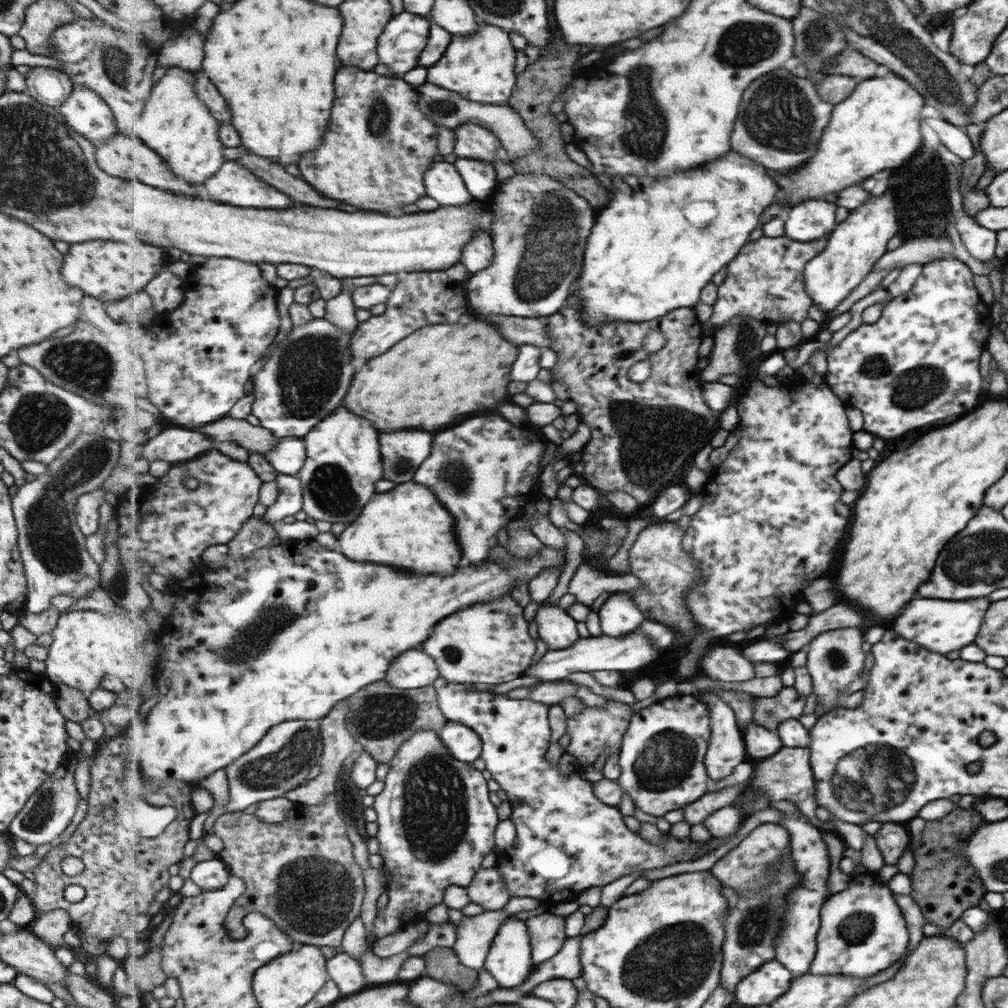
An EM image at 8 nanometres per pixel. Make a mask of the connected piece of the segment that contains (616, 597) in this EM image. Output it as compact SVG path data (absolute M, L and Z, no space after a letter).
M626 591L610 594L599 610L599 617L602 634L613 638L631 636L647 620L633 595Z

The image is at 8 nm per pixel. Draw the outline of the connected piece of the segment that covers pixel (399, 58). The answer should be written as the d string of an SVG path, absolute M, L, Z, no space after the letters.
M405 10L395 15L381 36L381 62L396 76L417 68L420 54L429 42L431 28L430 17Z

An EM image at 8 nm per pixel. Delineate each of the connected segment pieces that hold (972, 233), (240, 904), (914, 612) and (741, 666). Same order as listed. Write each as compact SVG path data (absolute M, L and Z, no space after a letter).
M949 179L948 189L952 217L955 219L955 230L960 241L969 253L979 263L989 263L994 257L996 232L979 226L962 211L962 202L958 193L958 180Z
M335 794L318 805L297 804L293 817L283 823L271 824L263 822L254 813L244 814L241 811L235 811L221 815L214 827L216 836L222 839L224 844L219 857L230 868L232 875L245 879L247 883L243 899L236 902L225 918L225 928L231 938L242 939L247 936L242 919L250 912L257 910L273 920L281 918L279 926L282 929L285 926L284 933L295 942L341 949L344 933L362 913L367 893L365 870L355 862L354 844L349 838L350 834L347 834L350 826L347 826L347 822L339 814L339 804Z
M987 597L969 599L965 602L919 598L909 602L909 606L901 610L901 614L893 622L893 630L897 630L896 634L905 634L905 638L913 638L911 642L921 642L921 647L929 652L947 654L959 651L963 646L975 642L975 634L979 632L984 614L990 605Z
M725 646L711 648L701 660L701 668L705 668L711 678L723 682L746 682L755 678L753 664L745 656L741 658L739 650Z

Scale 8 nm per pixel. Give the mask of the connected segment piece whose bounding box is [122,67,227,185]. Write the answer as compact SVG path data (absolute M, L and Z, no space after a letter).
M170 67L156 82L147 99L140 125L131 124L122 132L130 138L141 138L156 150L172 171L194 185L204 184L227 162L225 144L219 140L219 122L201 100L195 86L196 72L181 67Z

